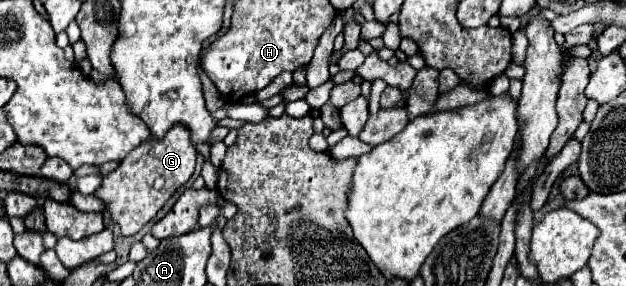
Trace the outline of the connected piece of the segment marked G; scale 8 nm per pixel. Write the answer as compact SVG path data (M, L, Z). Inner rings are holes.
M184 124L172 126L164 138L148 138L140 148L134 148L114 172L102 178L96 196L104 200L112 220L122 228L124 236L136 234L146 222L150 222L156 212L166 204L166 200L184 186L196 166L196 150L190 140L190 132Z

